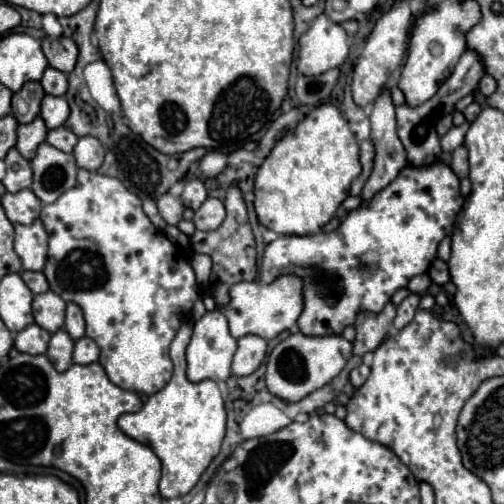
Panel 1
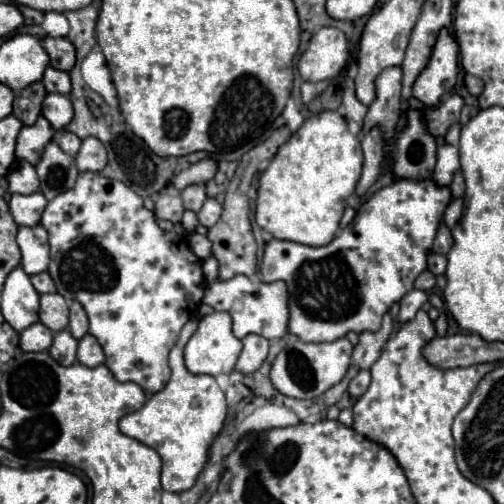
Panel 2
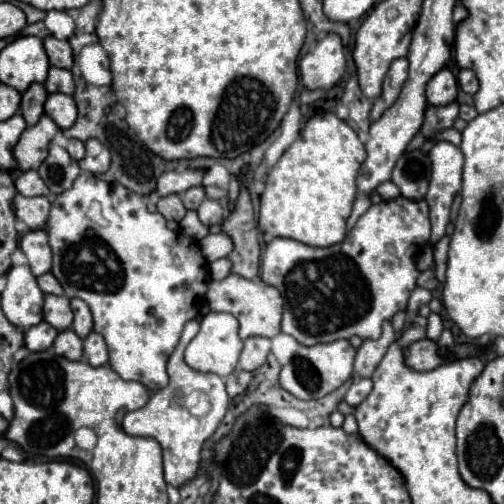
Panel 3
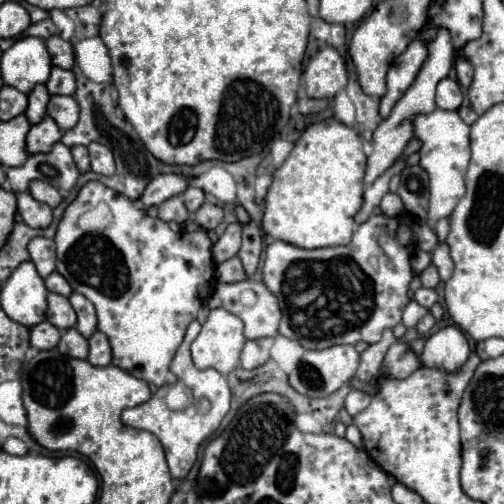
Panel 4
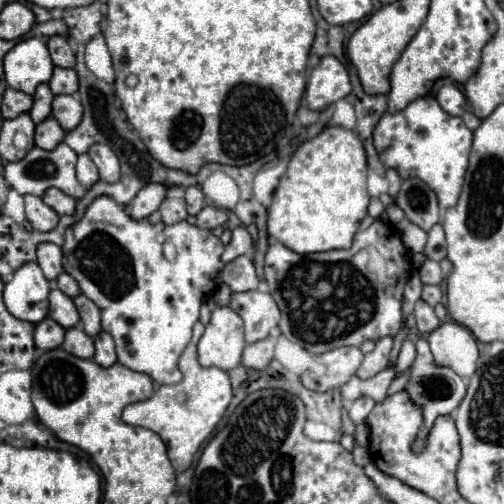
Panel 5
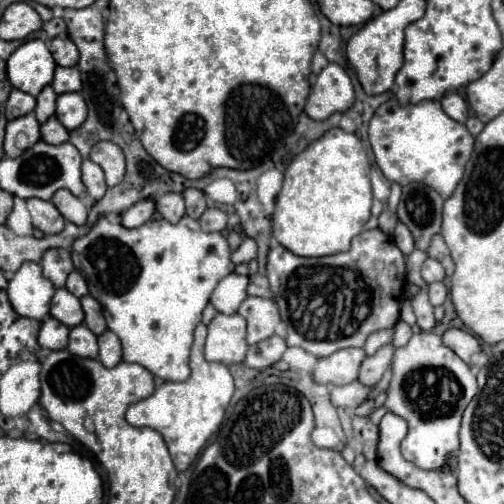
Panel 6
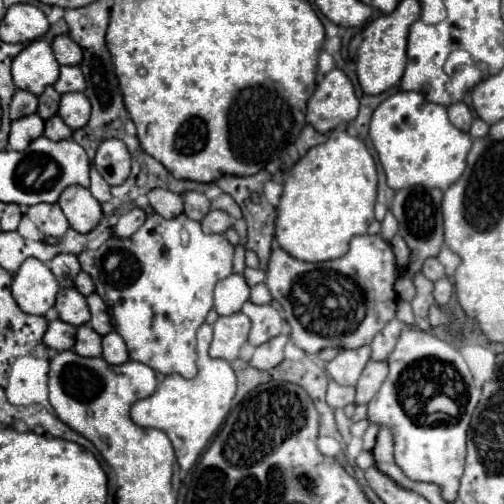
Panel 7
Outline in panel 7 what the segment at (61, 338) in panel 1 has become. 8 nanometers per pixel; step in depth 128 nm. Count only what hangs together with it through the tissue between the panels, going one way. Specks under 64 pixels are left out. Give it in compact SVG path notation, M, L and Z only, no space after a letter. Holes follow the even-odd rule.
M84 324L78 328L74 352L80 356L102 356L102 336L92 330L92 326Z

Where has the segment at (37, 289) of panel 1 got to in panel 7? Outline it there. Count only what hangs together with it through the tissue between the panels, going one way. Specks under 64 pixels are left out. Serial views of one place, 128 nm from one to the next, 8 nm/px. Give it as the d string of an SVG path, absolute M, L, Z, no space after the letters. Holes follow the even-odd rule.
M86 272L78 274L78 278L76 278L76 290L80 294L84 294L84 296L88 296L88 294L94 292L94 282L92 282L92 278Z

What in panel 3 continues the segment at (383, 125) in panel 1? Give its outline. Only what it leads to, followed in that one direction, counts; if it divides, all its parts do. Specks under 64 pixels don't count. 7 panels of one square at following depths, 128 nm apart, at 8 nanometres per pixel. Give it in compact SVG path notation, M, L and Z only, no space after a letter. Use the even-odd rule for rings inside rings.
M396 58L396 60L392 62L386 78L384 78L382 94L380 94L380 98L378 98L378 100L374 102L374 106L372 106L370 122L378 120L378 118L382 116L382 112L388 110L388 108L396 102L396 98L398 98L402 86L404 86L404 82L406 82L406 78L408 78L408 60L406 60L406 58Z

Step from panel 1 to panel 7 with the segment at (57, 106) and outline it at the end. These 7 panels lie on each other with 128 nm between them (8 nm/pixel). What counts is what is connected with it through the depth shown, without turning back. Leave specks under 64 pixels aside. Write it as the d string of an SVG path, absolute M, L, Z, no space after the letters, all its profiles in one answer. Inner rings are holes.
M82 92L64 94L60 100L58 116L72 128L78 130L90 120L90 100Z

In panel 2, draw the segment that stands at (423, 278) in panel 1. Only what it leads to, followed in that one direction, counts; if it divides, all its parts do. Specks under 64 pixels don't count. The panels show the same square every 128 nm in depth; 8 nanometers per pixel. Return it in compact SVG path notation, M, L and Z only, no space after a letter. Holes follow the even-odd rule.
M424 270L424 272L416 278L416 284L414 284L414 286L416 286L418 290L426 290L426 292L428 292L428 290L432 290L434 284L436 284L434 274L432 274L430 270Z

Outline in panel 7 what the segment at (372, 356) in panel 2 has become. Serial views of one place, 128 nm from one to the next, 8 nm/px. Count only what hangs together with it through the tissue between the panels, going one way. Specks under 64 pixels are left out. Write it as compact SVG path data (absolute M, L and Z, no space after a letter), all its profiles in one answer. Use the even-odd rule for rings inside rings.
M368 362L358 384L356 384L356 400L354 404L368 404L374 394L380 390L380 384L386 380L388 376L388 364L386 362Z

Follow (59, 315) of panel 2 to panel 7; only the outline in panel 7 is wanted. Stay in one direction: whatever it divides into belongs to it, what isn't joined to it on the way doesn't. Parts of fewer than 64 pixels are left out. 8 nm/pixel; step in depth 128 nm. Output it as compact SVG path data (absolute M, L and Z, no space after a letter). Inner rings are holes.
M62 288L56 298L56 308L60 312L60 320L72 326L82 326L90 320L86 298L80 292L76 292L76 288Z

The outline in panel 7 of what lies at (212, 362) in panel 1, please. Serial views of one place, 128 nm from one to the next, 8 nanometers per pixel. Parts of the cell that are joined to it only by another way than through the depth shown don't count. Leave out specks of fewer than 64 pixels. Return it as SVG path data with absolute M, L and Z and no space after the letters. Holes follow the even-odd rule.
M242 312L220 316L214 324L214 338L210 344L210 356L222 360L236 360L240 346L250 336L250 320Z

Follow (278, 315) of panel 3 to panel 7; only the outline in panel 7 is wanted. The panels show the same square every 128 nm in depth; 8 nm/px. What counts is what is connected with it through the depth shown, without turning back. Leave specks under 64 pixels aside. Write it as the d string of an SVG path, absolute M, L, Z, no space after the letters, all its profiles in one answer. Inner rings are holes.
M246 302L242 306L242 312L252 320L252 328L250 328L250 336L248 336L248 342L252 346L260 346L260 344L276 338L282 332L282 316L274 306L270 306L270 304L258 306L258 304Z

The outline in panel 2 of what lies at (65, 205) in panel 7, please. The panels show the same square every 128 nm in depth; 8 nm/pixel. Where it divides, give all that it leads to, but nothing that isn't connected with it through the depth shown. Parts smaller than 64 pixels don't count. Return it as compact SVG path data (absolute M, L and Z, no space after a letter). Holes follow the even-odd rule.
M20 162L18 168L10 170L8 174L8 188L14 194L34 194L40 188L36 168L28 162Z

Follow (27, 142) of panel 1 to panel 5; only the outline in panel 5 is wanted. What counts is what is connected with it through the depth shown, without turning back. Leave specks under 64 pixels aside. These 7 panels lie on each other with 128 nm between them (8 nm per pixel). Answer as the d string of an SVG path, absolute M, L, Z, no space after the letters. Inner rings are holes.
M48 116L44 122L40 122L36 126L36 146L44 148L44 150L52 150L56 148L56 144L60 144L64 140L66 132L60 128L60 124Z

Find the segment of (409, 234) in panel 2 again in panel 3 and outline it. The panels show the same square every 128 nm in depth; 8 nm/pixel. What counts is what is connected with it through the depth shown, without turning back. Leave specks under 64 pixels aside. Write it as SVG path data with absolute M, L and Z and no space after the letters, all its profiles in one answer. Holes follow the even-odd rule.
M404 196L370 206L370 210L362 214L356 226L348 232L346 240L330 248L312 248L290 238L274 238L262 256L260 278L262 282L278 288L284 298L282 332L304 346L328 344L352 336L378 340L382 334L382 322L392 320L396 312L402 312L408 306L408 296L416 288L416 278L420 274L414 258L428 240L428 204L424 200L414 202Z

